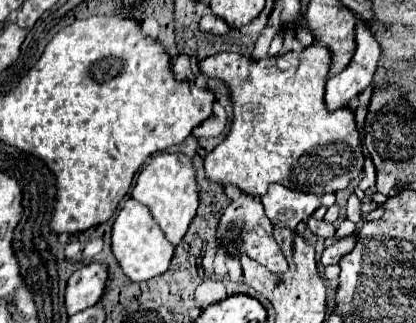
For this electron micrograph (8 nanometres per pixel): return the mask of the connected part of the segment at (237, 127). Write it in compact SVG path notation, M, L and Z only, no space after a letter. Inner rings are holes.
M320 43L306 47L302 53L290 51L288 55L264 61L252 61L250 57L238 53L220 53L200 61L200 69L206 75L222 79L230 87L234 103L234 123L230 133L212 153L206 155L204 167L208 179L214 179L216 183L232 183L252 197L266 195L270 183L280 183L294 191L310 191L318 195L346 189L348 183L362 173L364 155L354 111L350 107L342 107L334 113L326 109L324 85L328 79L330 61L330 49ZM278 59L286 61L288 67L282 69Z

